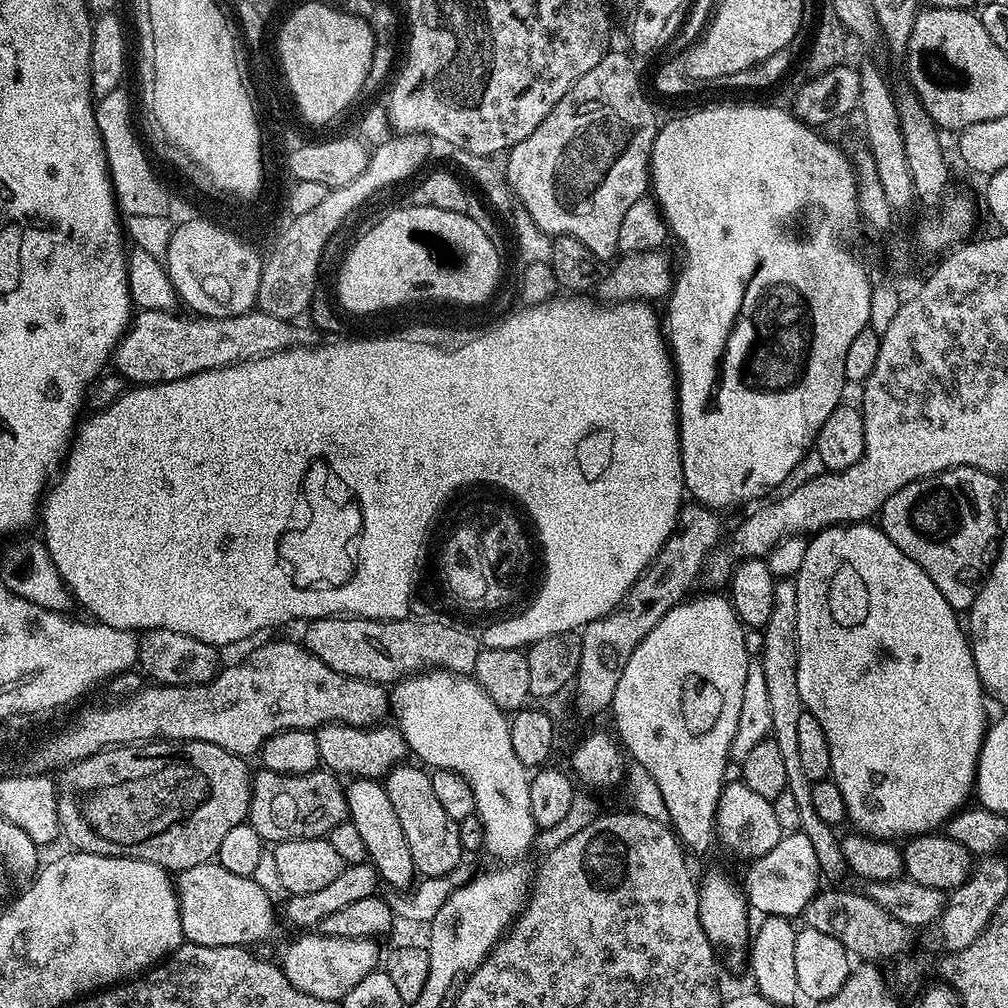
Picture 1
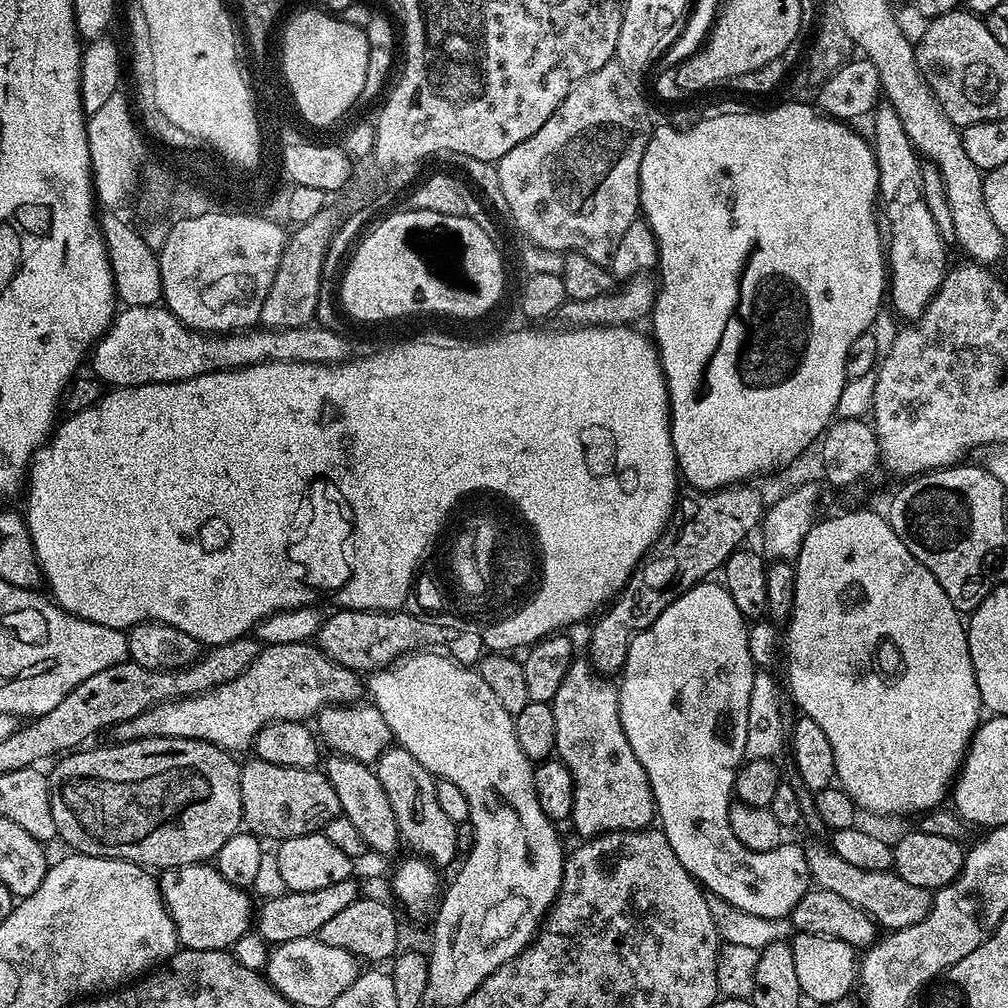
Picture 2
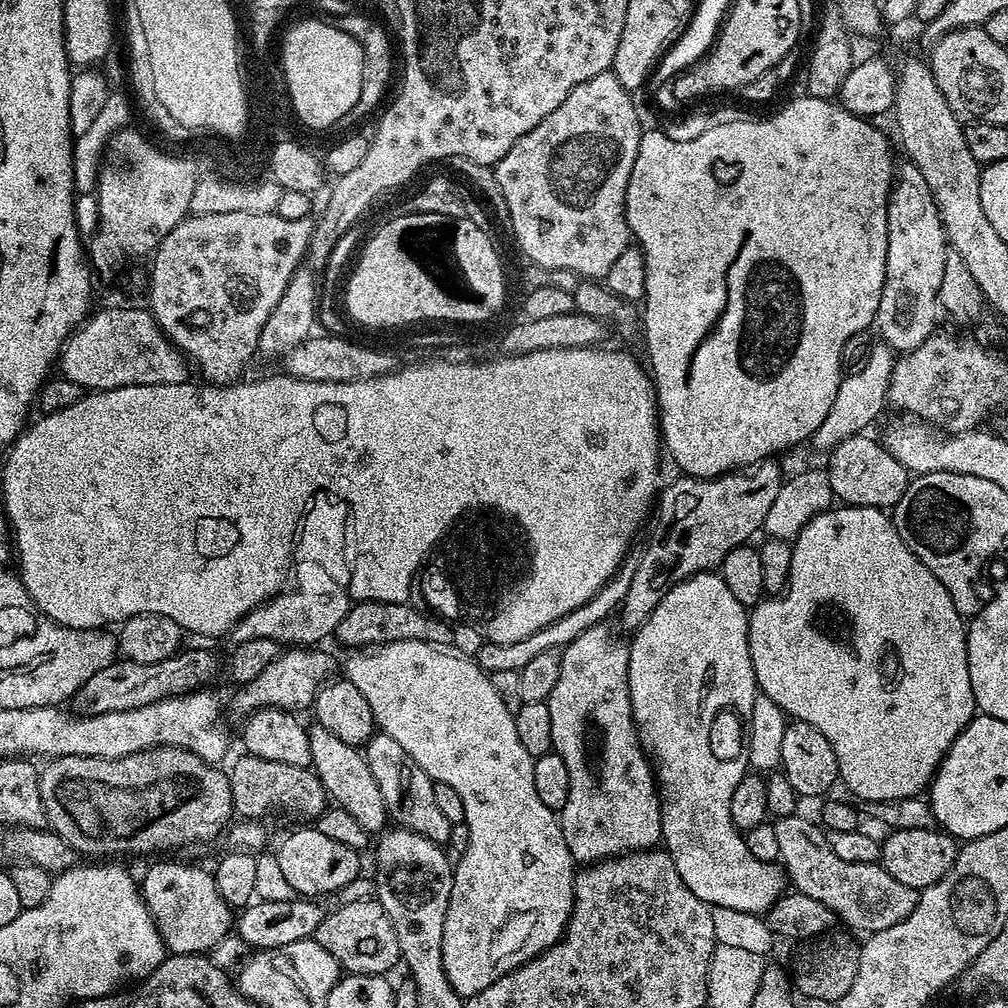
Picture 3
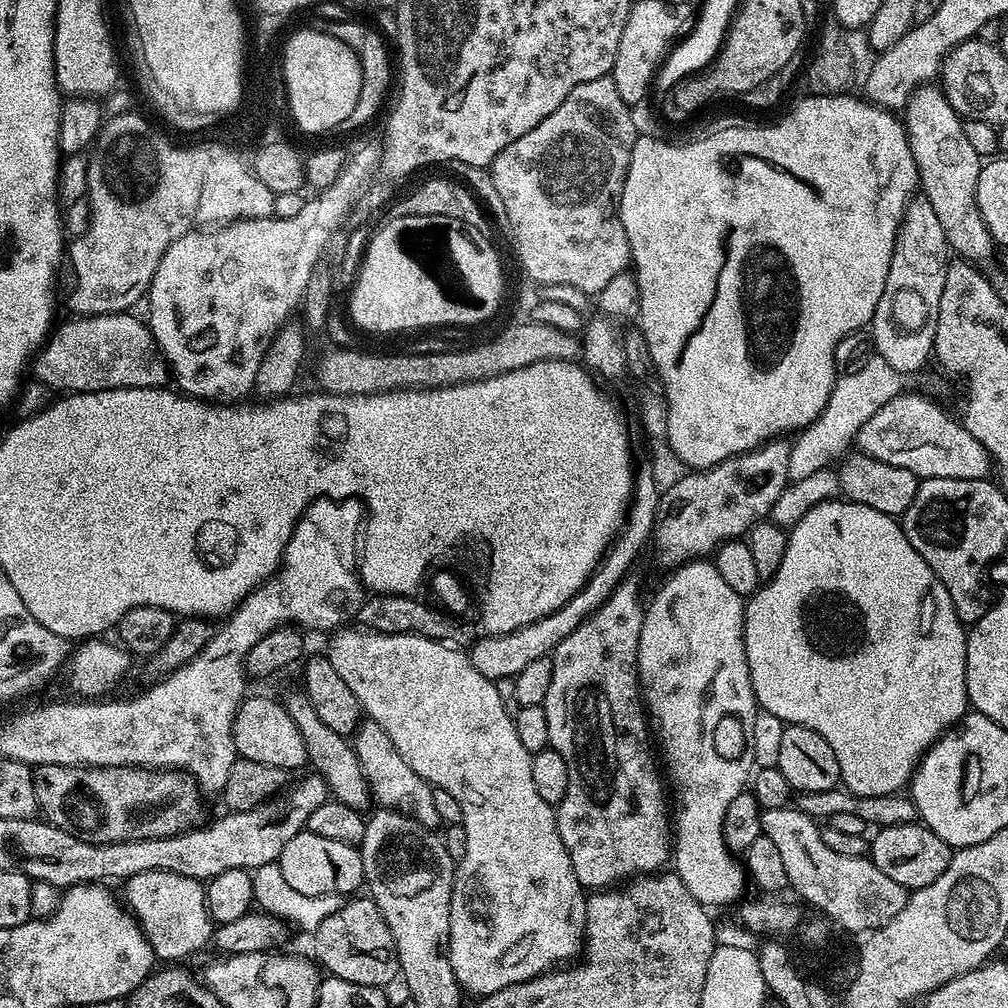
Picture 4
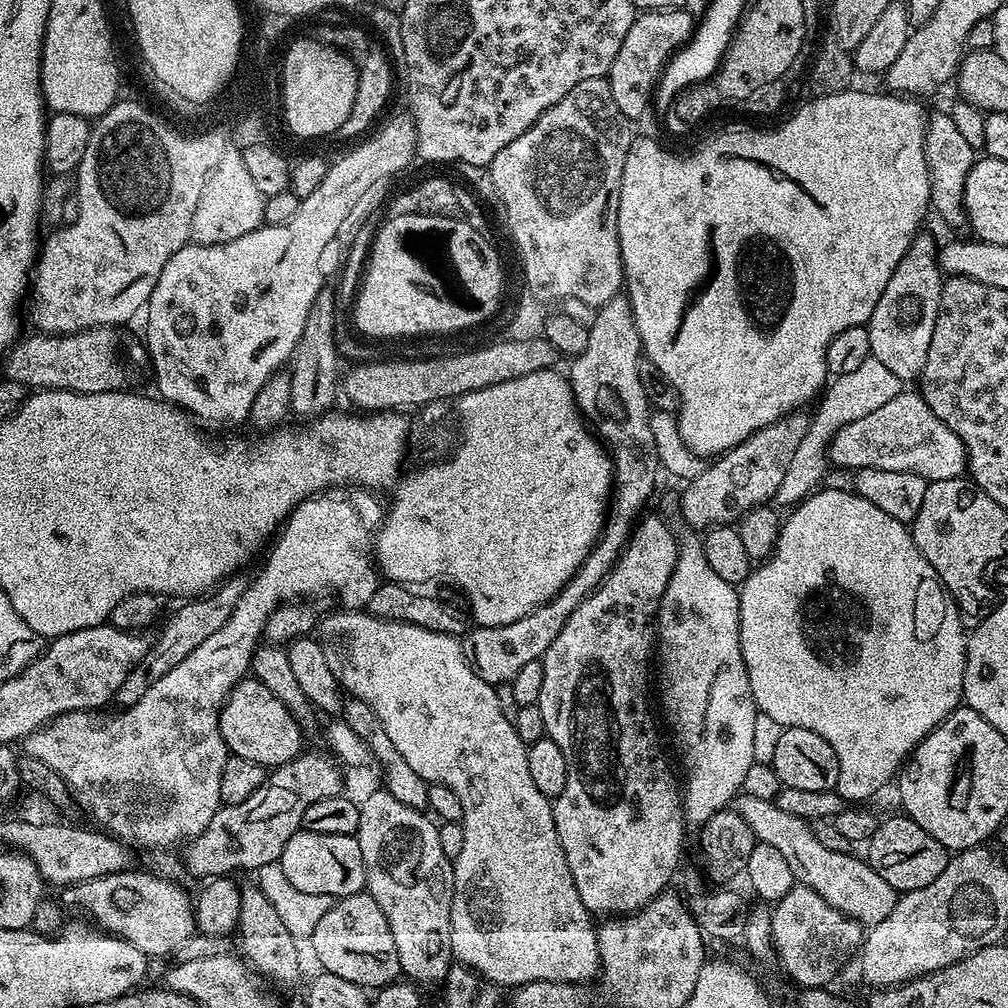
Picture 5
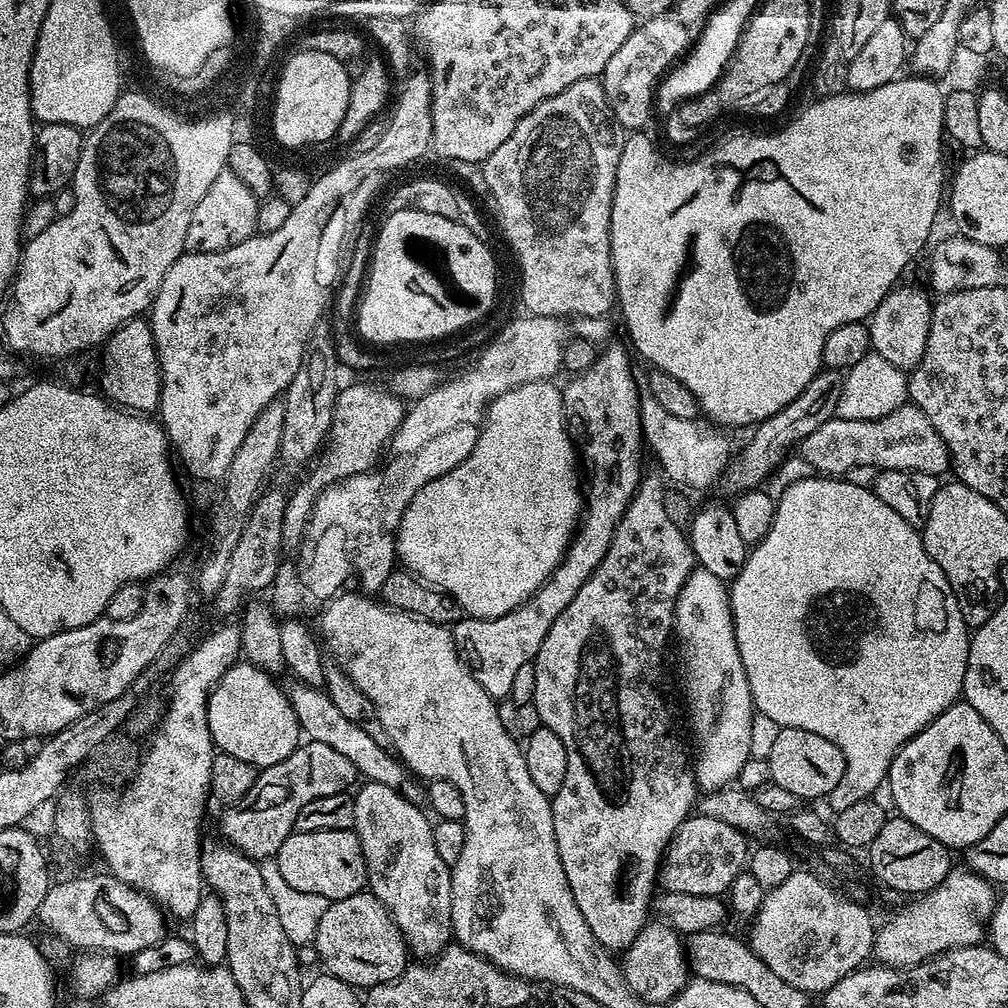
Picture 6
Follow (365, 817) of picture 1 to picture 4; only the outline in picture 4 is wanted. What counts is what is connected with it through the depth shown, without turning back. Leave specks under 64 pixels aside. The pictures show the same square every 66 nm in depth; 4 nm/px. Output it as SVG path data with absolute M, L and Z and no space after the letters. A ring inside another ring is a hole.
M299 690L300 692L292 692L288 697L283 697L282 703L284 708L290 714L290 718L294 718L294 726L298 726L298 734L302 734L302 742L306 745L306 754L313 768L315 775L321 776L326 782L331 799L342 802L351 808L367 809L369 800L370 804L370 789L368 783L364 780L364 771L356 757L356 749L342 734L336 733L335 730L330 730L330 726L326 726L326 722L322 722L322 718L318 718L318 713L314 710L314 702L310 702L307 691Z

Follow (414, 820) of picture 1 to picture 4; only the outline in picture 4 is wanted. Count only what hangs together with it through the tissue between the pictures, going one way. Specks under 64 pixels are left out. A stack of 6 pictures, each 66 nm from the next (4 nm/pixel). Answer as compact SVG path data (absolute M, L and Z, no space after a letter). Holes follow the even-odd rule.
M361 719L360 726L354 733L354 747L364 771L364 780L379 807L391 808L405 816L411 816L424 828L436 830L441 827L442 821L438 809L434 806L432 785L426 778L422 778L422 774L414 774L414 766L410 766L410 762L406 762L406 758L398 754L394 742L390 742L390 734L386 734L386 730L378 726L378 722Z

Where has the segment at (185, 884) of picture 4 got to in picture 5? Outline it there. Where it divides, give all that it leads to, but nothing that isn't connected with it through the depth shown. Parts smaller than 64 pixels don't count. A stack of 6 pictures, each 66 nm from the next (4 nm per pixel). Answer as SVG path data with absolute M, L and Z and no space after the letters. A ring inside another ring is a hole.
M125 870L106 874L63 889L63 903L69 908L81 908L95 927L120 936L130 946L142 950L149 958L171 957L176 948L196 932L194 900L176 884L146 872ZM68 904L69 906L68 906Z

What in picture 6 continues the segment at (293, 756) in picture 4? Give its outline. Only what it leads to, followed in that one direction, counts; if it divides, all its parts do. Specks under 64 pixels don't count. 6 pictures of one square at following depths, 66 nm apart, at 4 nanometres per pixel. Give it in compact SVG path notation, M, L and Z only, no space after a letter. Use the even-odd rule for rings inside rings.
M237 662L208 693L208 725L213 744L219 751L253 764L257 770L290 758L292 751L302 743L300 723L290 706L288 693L272 680L275 679L262 669Z

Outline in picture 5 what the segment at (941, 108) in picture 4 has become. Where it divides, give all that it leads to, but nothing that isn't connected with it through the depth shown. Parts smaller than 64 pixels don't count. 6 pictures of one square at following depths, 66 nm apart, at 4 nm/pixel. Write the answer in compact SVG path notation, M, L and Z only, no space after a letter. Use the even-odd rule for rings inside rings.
M951 115L936 116L927 121L924 129L924 153L926 154L926 166L930 174L930 205L933 213L937 212L952 228L964 228L966 215L964 212L964 191L966 190L966 176L972 169L972 165L978 159L977 149L966 142L954 126Z

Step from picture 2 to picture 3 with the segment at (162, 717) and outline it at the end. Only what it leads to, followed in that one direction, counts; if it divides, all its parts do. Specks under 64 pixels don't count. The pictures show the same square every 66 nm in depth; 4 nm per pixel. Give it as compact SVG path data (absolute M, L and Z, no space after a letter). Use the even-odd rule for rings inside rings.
M292 646L281 651L280 656L274 658L274 662L266 666L266 670L262 670L262 674L258 674L252 682L241 684L235 689L236 697L232 700L233 710L240 715L240 718L244 718L260 708L311 709L318 690L338 672L338 660L336 664L334 657L316 651L320 650L312 646Z

